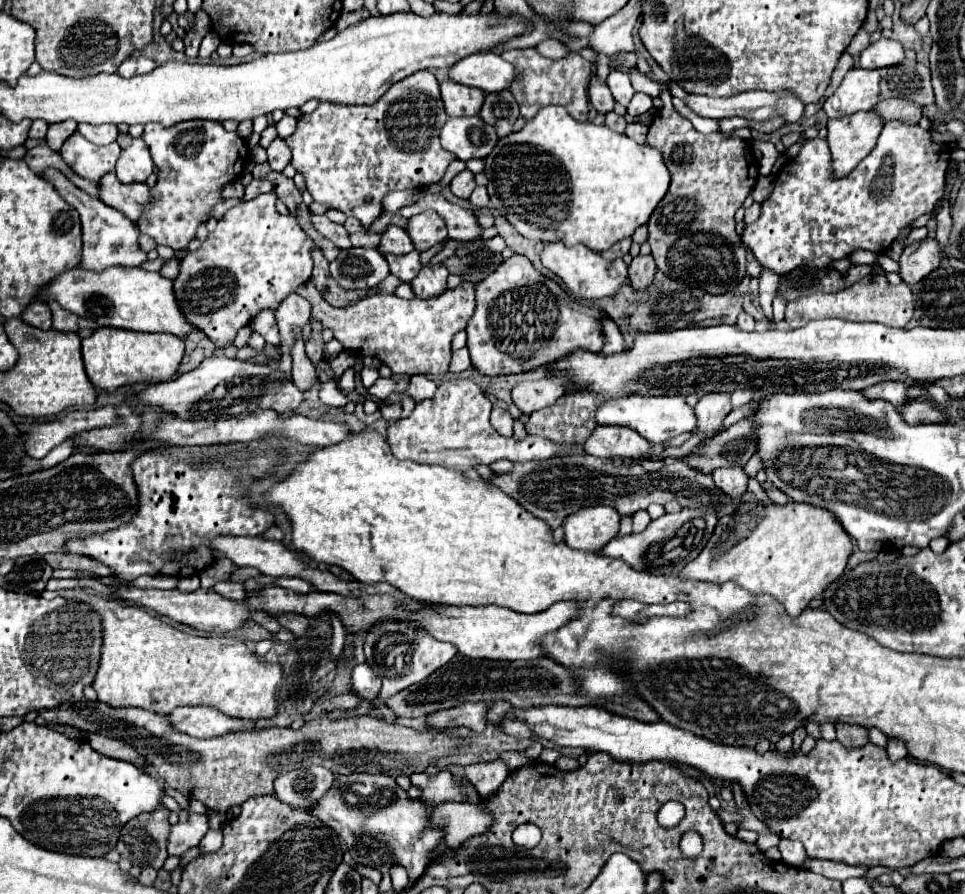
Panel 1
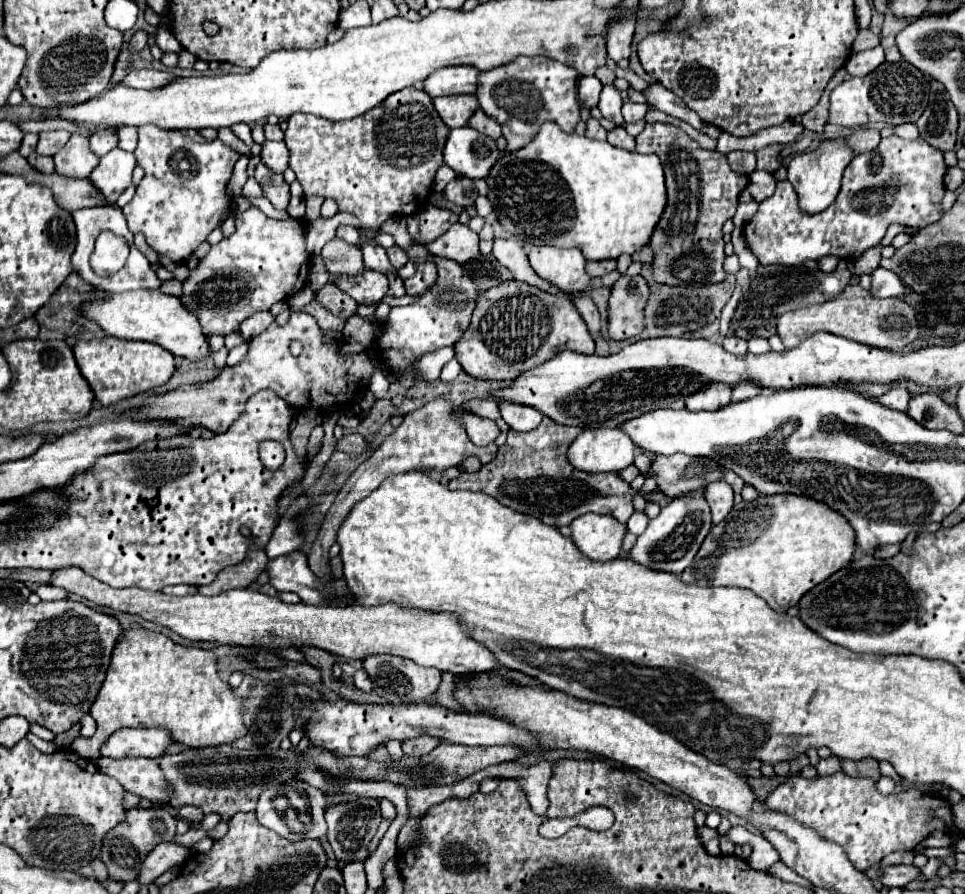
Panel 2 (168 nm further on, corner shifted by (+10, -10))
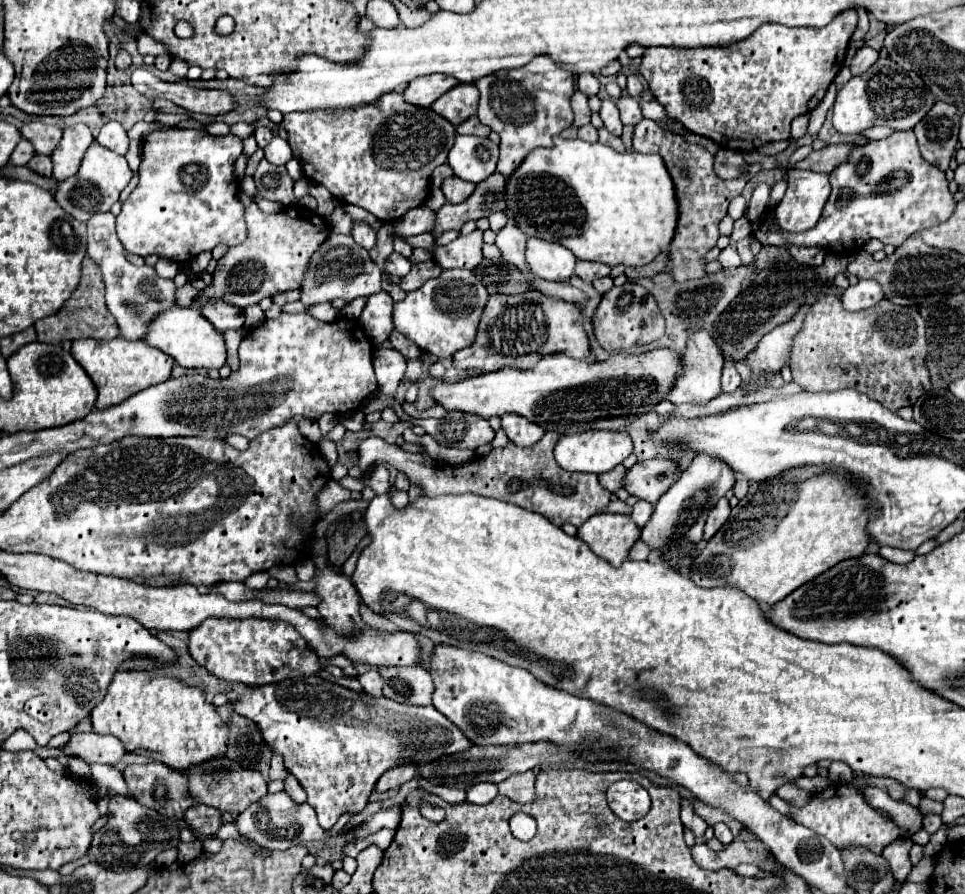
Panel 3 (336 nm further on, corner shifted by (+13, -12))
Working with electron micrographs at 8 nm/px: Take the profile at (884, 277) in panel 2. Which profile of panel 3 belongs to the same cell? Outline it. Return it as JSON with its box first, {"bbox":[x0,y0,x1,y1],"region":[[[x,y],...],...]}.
{"bbox":[841,279,885,311],"region":[[[863,279],[857,285],[847,287],[847,291],[841,295],[843,307],[847,311],[859,311],[859,309],[873,307],[881,299],[885,299],[885,295],[881,293],[881,285],[877,285],[877,281],[873,279]]]}

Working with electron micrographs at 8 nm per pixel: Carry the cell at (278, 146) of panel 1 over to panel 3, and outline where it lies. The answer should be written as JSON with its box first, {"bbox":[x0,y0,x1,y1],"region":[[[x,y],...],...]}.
{"bbox":[265,135,293,165],"region":[[[275,135],[271,139],[271,143],[265,147],[265,159],[271,165],[285,165],[291,157],[293,157],[293,153],[291,153],[289,143],[285,139],[281,139],[279,135]]]}

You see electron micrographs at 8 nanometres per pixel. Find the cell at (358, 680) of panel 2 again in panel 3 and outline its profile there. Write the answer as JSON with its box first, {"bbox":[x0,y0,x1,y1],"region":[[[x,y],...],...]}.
{"bbox":[357,667,383,697],"region":[[[373,667],[371,671],[367,671],[367,673],[359,675],[357,679],[359,679],[359,683],[361,683],[361,687],[363,687],[363,691],[365,691],[365,693],[369,693],[369,695],[373,695],[373,697],[381,697],[383,681],[381,681],[381,675],[377,673],[377,669],[375,669],[375,667]]]}

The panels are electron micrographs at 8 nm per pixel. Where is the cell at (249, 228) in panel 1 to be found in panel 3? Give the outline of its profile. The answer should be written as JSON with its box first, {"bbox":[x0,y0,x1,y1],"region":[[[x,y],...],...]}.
{"bbox":[193,203,329,309],"region":[[[251,203],[245,209],[245,223],[247,223],[247,239],[237,247],[229,247],[227,253],[217,261],[213,283],[207,285],[203,291],[199,291],[199,295],[193,299],[193,307],[201,307],[207,301],[225,301],[237,309],[245,309],[249,305],[257,305],[265,297],[275,297],[279,293],[299,289],[305,277],[305,269],[309,267],[309,257],[313,255],[313,251],[319,249],[319,245],[329,235],[329,225],[325,223],[325,219],[321,219],[315,211],[301,205],[297,207],[291,205],[281,209],[279,213],[265,215],[259,211],[255,203]]]}

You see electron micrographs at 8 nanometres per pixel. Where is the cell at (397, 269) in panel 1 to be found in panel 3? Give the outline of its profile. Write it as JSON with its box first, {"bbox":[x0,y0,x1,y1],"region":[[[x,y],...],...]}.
{"bbox":[351,223,377,251],"region":[[[353,223],[353,233],[351,233],[351,237],[353,237],[363,249],[367,249],[367,251],[371,251],[371,249],[375,247],[375,243],[377,243],[375,231],[373,231],[369,225],[365,225],[365,223]]]}

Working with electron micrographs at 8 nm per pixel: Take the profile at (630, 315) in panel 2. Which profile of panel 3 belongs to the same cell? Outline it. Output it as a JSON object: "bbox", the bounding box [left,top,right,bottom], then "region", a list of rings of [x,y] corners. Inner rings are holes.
{"bbox":[593,281,665,351],"region":[[[627,281],[625,285],[613,287],[611,291],[607,291],[603,295],[603,301],[597,307],[595,317],[593,317],[595,337],[597,337],[599,345],[607,351],[623,351],[623,349],[633,347],[633,345],[651,343],[665,333],[665,321],[657,313],[659,313],[659,309],[657,309],[657,303],[655,303],[653,295],[643,285]],[[621,295],[631,295],[631,303],[629,303],[627,309],[619,309]]]}

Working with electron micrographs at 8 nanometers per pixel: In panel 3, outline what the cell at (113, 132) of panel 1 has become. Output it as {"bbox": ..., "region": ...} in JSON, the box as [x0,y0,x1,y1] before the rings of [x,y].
{"bbox":[97,121,129,155],"region":[[[109,121],[107,125],[101,127],[99,135],[97,135],[97,143],[101,147],[107,147],[119,155],[125,155],[127,153],[127,147],[129,147],[129,137],[125,135],[127,131],[117,123],[117,121]]]}

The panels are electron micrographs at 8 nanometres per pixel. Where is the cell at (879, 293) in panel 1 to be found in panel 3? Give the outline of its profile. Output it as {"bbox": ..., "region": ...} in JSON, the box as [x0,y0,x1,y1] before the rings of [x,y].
{"bbox":[789,295,931,411],"region":[[[825,295],[807,309],[803,327],[797,333],[797,337],[793,337],[789,367],[793,373],[793,381],[799,383],[805,391],[857,389],[867,397],[885,403],[887,409],[897,411],[899,407],[913,405],[923,393],[931,389],[929,371],[923,365],[925,357],[927,357],[925,321],[915,307],[901,307],[893,305],[889,299],[883,299],[875,307],[849,313],[843,309],[839,297]]]}

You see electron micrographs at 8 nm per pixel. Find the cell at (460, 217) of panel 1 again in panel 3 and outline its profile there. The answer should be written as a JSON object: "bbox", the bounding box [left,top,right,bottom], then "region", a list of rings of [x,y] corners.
{"bbox":[405,229,483,269],"region":[[[475,229],[469,235],[459,235],[455,241],[451,241],[449,245],[437,245],[433,235],[415,235],[405,239],[411,247],[417,249],[429,249],[433,253],[433,259],[443,267],[443,269],[475,269],[483,255],[481,255],[481,247],[483,247],[483,235],[479,229]]]}

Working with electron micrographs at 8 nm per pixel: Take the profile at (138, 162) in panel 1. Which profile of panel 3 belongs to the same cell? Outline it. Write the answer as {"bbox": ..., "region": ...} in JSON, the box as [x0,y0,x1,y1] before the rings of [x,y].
{"bbox":[55,143,131,221],"region":[[[93,143],[81,163],[81,169],[77,171],[77,175],[65,179],[59,183],[55,201],[69,213],[73,215],[77,221],[89,221],[93,215],[97,213],[107,213],[111,209],[111,205],[119,199],[119,193],[127,187],[127,183],[131,181],[131,169],[127,165],[127,159],[123,155],[117,155],[105,147],[101,147],[99,143]]]}

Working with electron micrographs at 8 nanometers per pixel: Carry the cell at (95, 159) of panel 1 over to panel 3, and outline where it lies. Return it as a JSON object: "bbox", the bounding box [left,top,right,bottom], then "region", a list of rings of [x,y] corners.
{"bbox":[53,125,93,181],"region":[[[71,125],[63,131],[59,147],[53,151],[53,177],[65,181],[73,177],[85,157],[85,151],[93,143],[93,135],[87,125]]]}

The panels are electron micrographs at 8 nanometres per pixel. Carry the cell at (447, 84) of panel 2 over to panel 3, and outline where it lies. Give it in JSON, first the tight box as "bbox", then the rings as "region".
{"bbox":[405,75,459,107],"region":[[[429,75],[429,77],[417,77],[411,81],[405,89],[405,101],[419,105],[419,107],[429,107],[433,101],[437,101],[443,93],[459,85],[457,79],[447,77],[447,75]]]}

